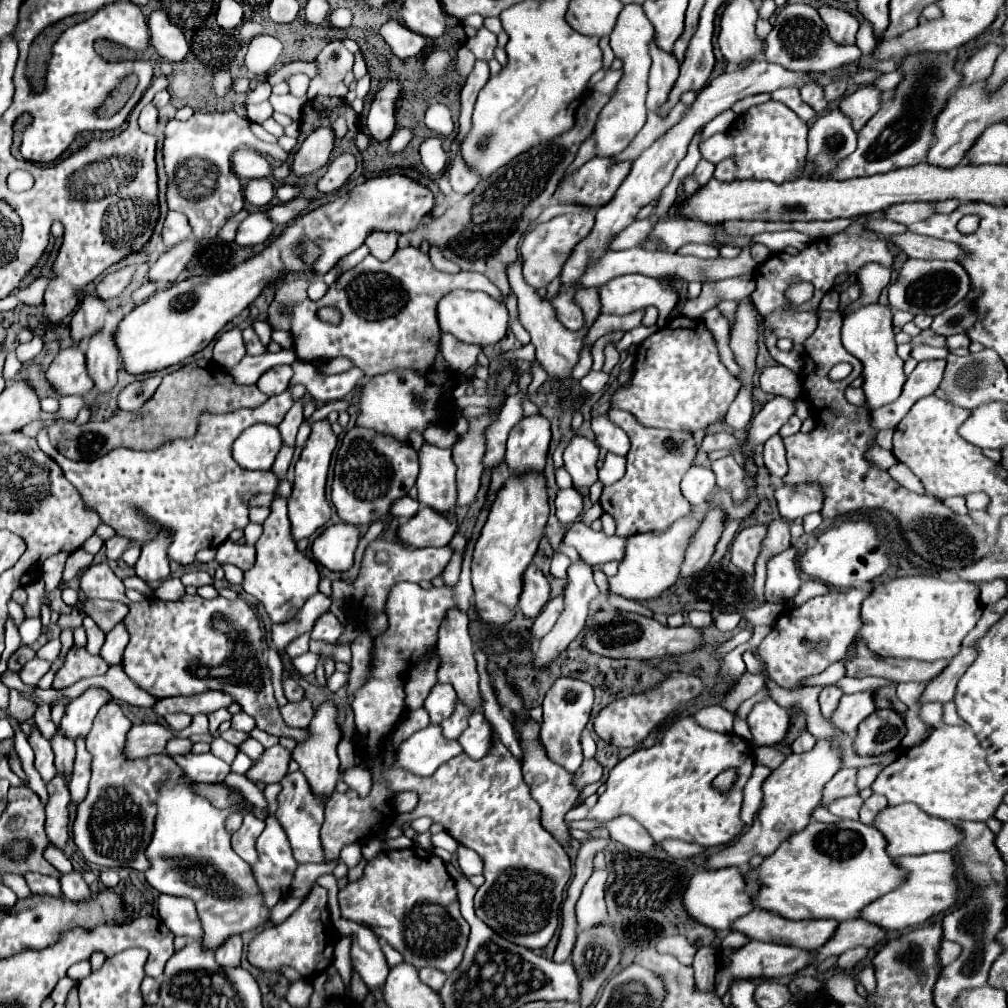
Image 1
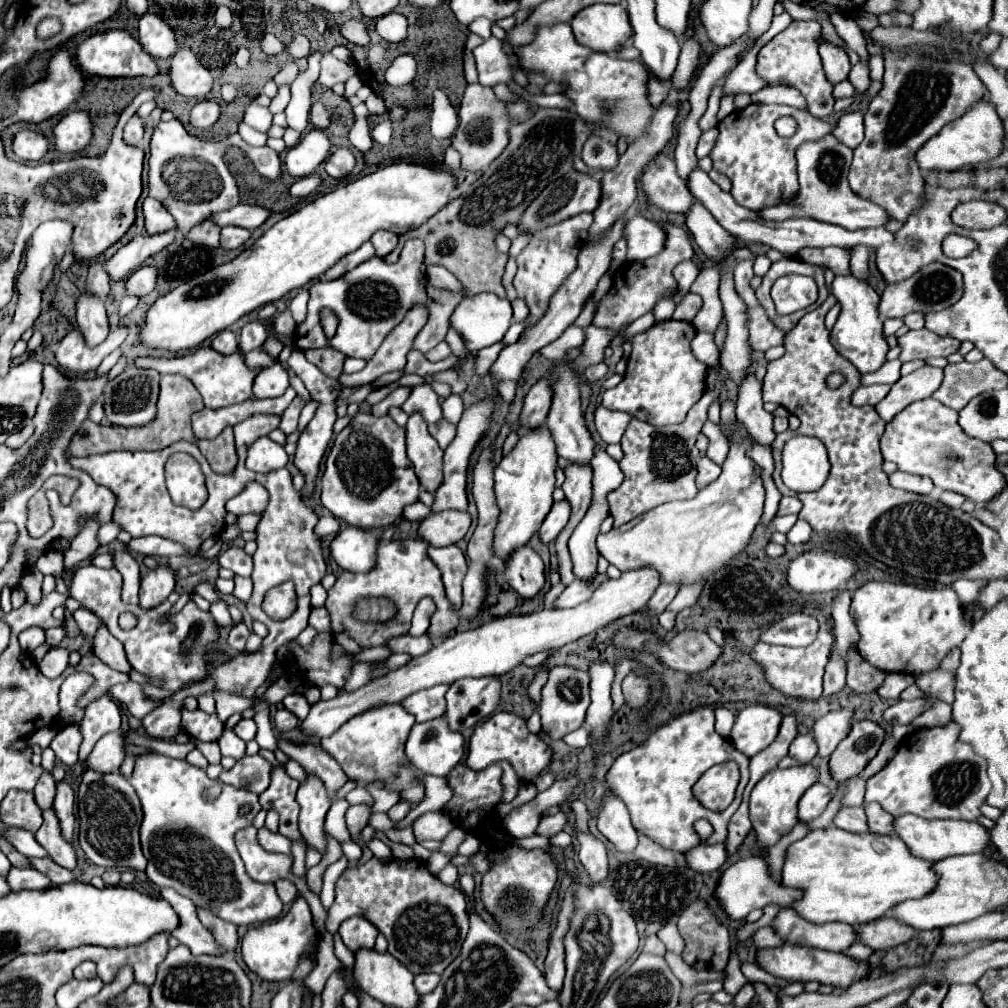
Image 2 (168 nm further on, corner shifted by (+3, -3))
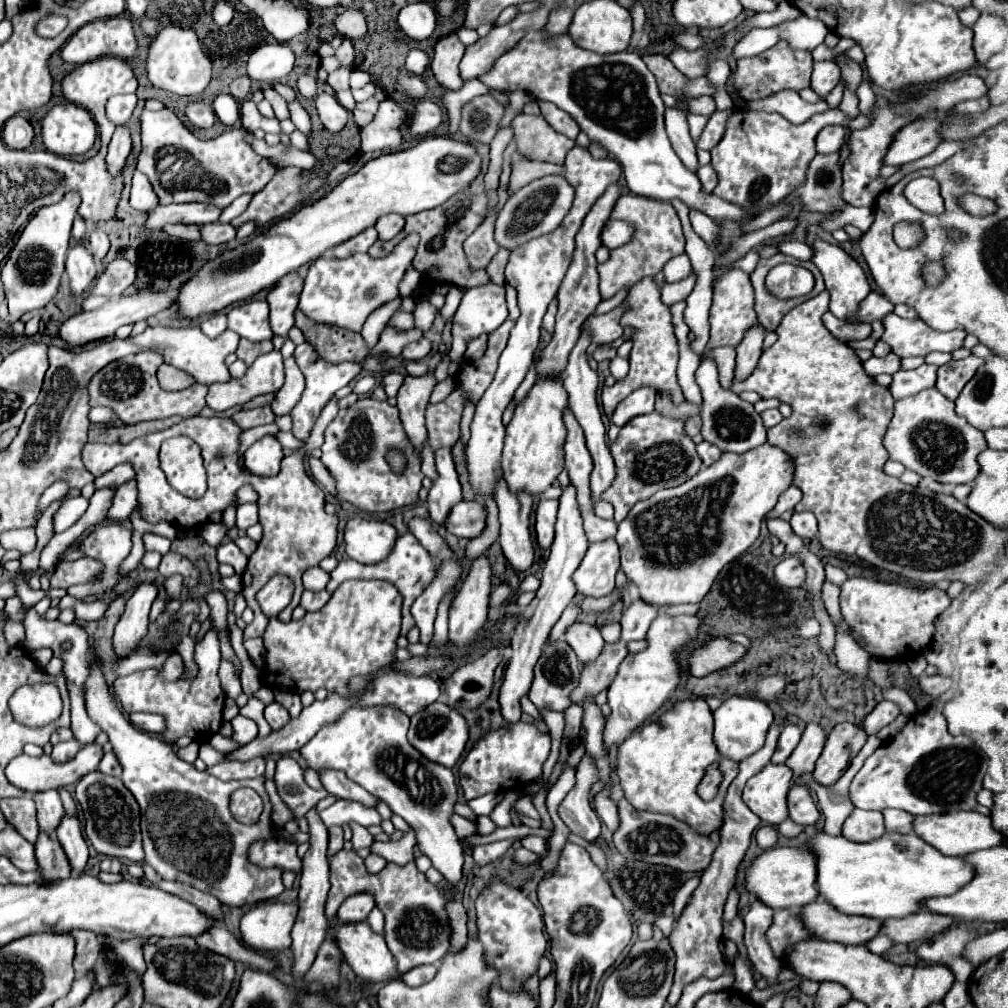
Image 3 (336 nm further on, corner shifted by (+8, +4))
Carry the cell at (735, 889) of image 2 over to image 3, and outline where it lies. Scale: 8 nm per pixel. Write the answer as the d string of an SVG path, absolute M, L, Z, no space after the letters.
M774 847L764 851L746 869L746 887L772 909L802 909L804 905L818 899L814 851L808 847Z

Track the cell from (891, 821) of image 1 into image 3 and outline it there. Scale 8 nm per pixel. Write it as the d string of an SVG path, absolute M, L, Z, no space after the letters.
M954 811L954 813L942 813L942 815L924 815L914 819L914 833L922 837L926 843L934 845L944 855L962 857L972 851L990 849L1004 843L1004 837L992 829L990 817L978 813L978 811Z

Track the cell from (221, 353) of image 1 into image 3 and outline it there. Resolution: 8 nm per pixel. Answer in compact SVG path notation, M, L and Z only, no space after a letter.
M214 313L214 315L210 315L206 321L202 321L200 329L202 329L202 333L206 333L208 337L218 337L218 335L226 329L226 315L224 315L224 313Z

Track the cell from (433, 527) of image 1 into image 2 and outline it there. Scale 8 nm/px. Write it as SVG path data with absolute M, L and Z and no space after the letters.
M443 510L431 512L425 520L421 520L417 528L417 536L429 542L431 546L449 546L459 542L471 526L471 516L467 512Z

